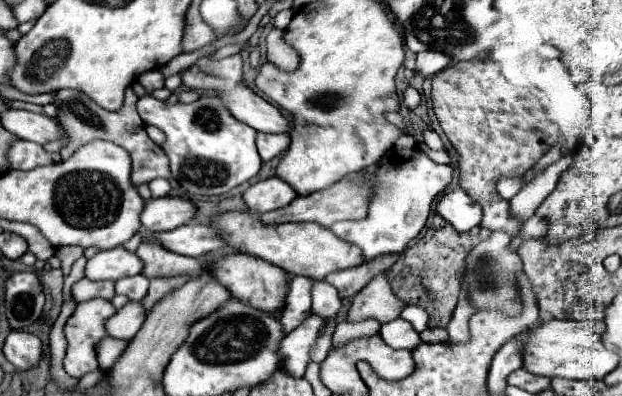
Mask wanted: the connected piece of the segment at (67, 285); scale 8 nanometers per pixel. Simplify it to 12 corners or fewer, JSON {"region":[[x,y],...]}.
{"region":[[82,256],[71,267],[63,285],[64,301],[72,299],[72,285],[85,276],[87,259]]}

